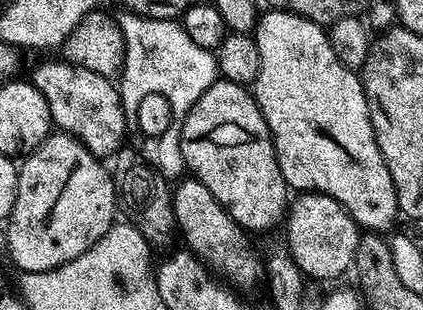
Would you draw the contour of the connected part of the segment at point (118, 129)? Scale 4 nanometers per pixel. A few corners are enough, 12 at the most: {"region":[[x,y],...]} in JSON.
{"region":[[40,63],[51,123],[113,156],[128,129],[117,85],[88,68]]}

